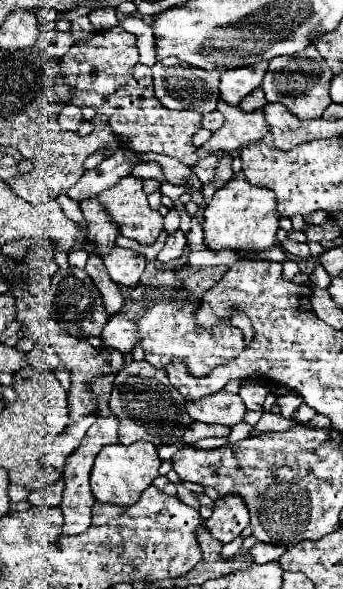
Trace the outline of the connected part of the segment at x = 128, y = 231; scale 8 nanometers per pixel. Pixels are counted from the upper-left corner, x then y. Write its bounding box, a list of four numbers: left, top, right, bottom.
[100,176,164,244]

